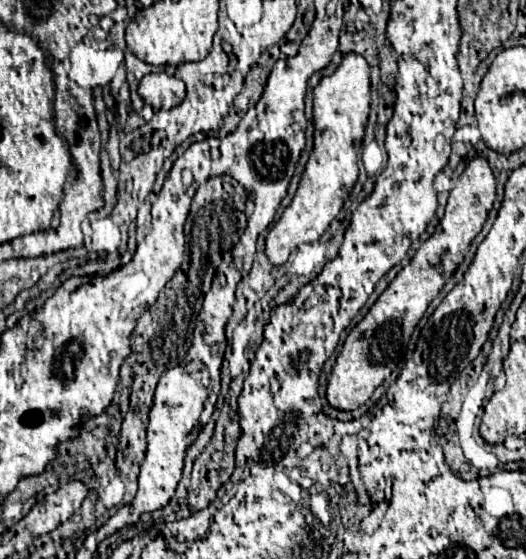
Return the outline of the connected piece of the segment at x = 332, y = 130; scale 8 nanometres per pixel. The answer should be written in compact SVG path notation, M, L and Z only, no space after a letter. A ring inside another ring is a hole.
M349 52L343 56L339 68L331 76L323 76L313 88L313 152L309 154L305 172L291 204L285 208L279 222L267 232L265 254L273 266L285 264L289 254L299 244L319 240L349 196L359 176L357 150L361 146L369 116L369 86L369 64L363 56Z

